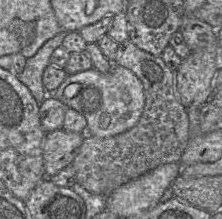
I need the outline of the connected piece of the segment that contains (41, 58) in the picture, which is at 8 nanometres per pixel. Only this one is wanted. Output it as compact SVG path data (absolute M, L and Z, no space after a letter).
M62 30L46 41L34 56L26 60L25 67L18 76L19 81L29 89L39 105L48 97L48 92L42 83L43 72L50 64L51 54L56 48L62 46L67 33L68 31Z

